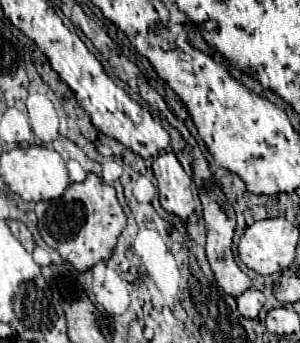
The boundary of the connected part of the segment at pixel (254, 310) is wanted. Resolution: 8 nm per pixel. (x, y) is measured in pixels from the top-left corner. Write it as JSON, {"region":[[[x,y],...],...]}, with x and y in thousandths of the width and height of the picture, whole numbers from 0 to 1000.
{"region":[[[837,840],[837,845],[823,845],[817,857],[803,857],[803,863],[790,869],[790,886],[797,886],[797,910],[803,910],[817,927],[850,933],[850,927],[863,921],[877,886],[883,886],[883,863],[877,863],[877,851]]]}

